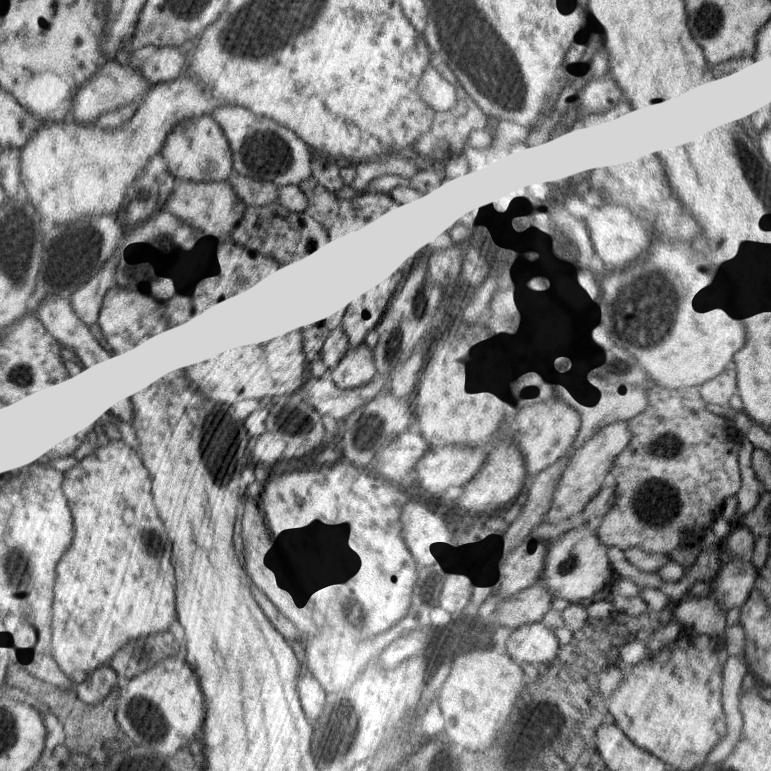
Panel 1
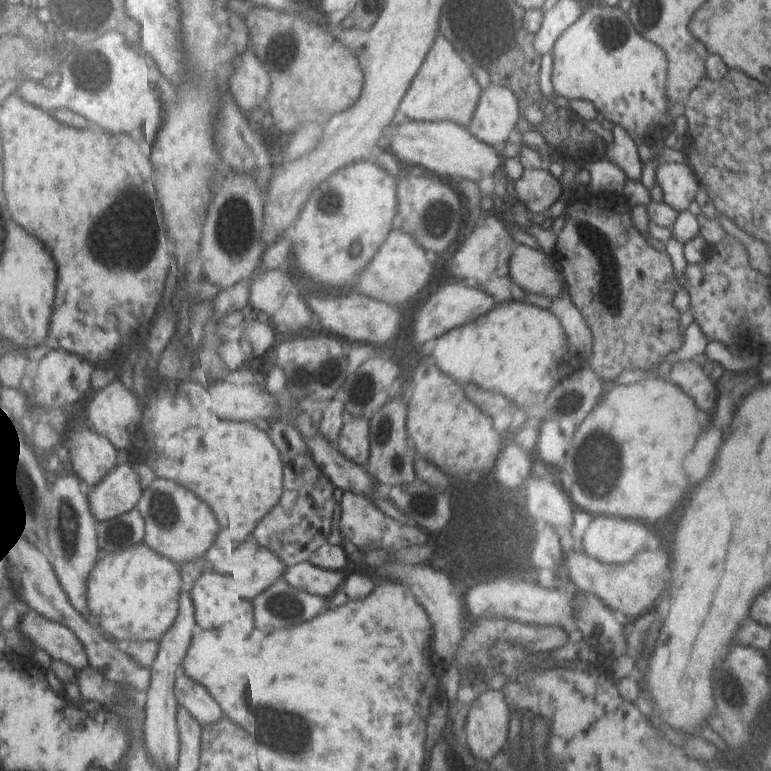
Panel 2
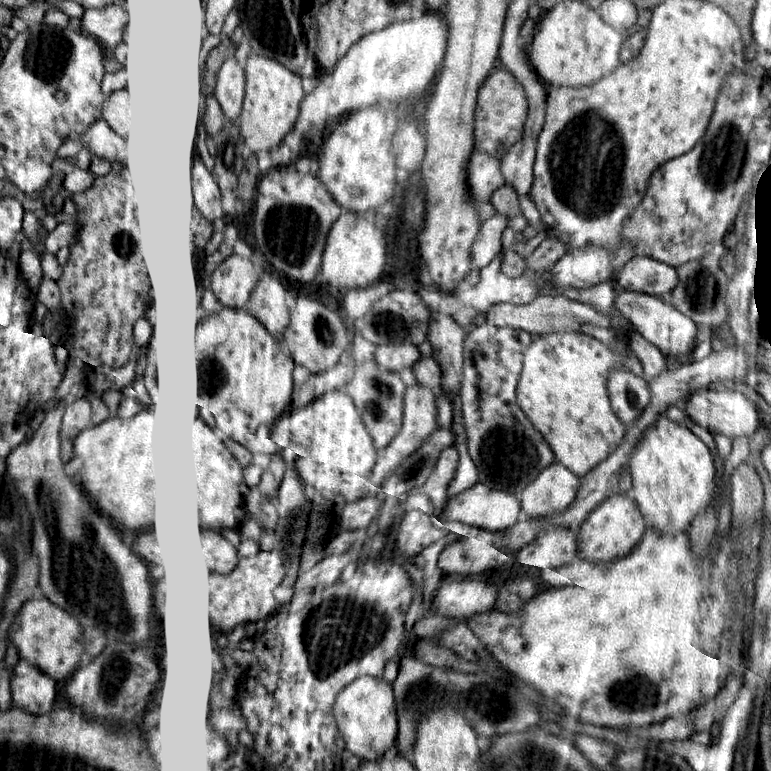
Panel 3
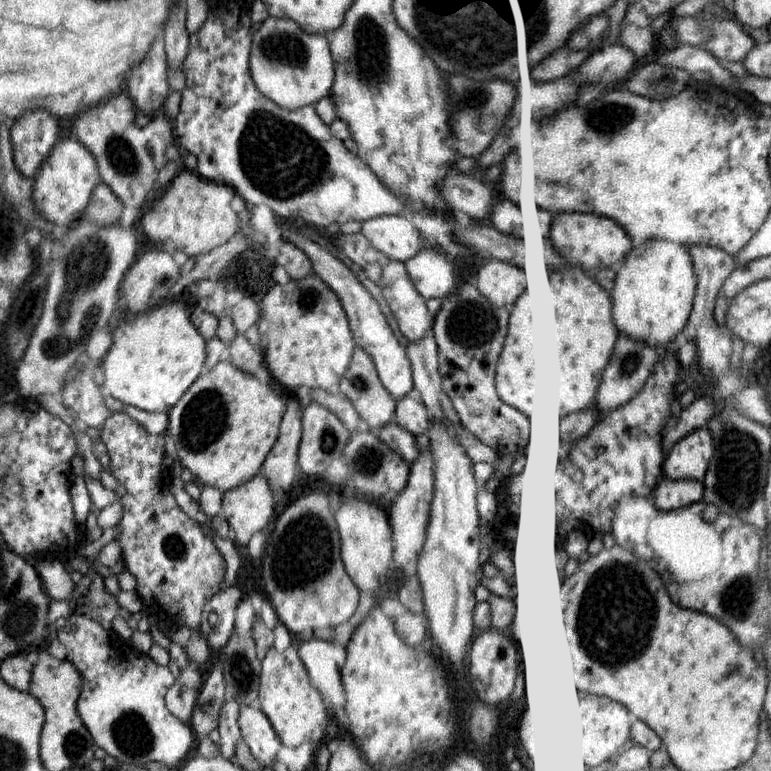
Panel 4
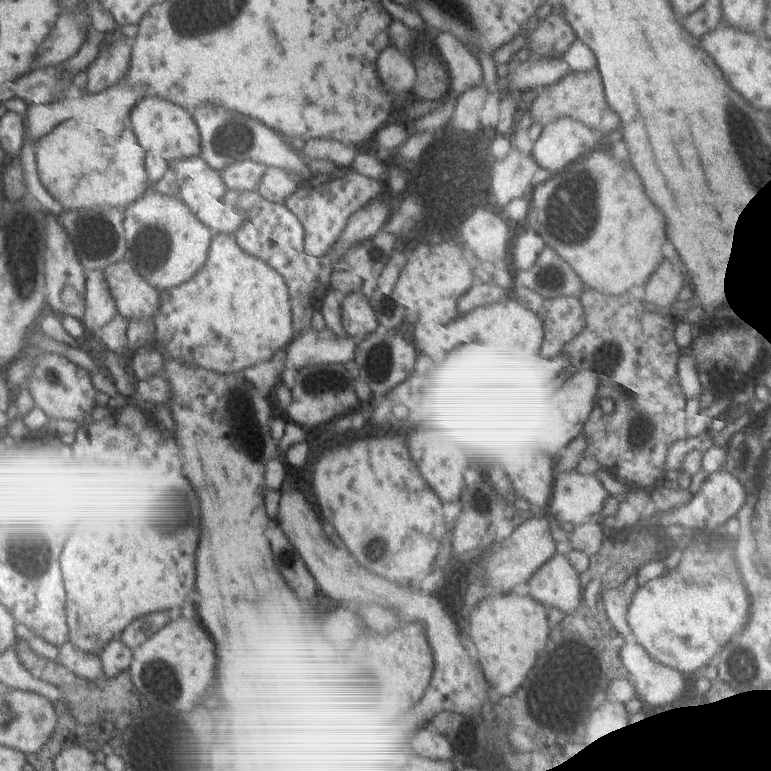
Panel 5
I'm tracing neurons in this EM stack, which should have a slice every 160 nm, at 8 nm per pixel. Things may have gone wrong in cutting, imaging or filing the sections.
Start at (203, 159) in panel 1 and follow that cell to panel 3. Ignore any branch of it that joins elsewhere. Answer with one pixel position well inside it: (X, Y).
(613, 525)

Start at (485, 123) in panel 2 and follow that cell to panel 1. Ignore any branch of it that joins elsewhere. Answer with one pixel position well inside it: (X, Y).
(533, 644)

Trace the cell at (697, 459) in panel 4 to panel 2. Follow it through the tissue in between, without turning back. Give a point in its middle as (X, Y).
(91, 454)

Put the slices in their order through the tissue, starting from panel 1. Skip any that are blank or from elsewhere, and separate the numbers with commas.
1, 5, 2, 3, 4

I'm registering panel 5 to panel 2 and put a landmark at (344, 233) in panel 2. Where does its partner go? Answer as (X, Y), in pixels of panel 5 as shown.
(385, 518)

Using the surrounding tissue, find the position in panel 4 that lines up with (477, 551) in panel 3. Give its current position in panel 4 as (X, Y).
(412, 233)

